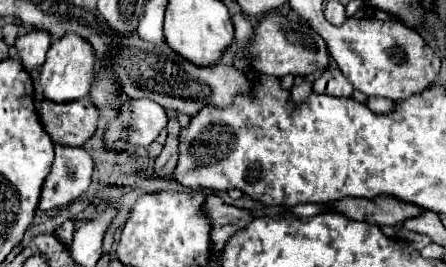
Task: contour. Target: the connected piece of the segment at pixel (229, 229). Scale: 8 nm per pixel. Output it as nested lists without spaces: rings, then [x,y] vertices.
[[[212,192],[206,198],[206,210],[212,218],[212,246],[214,250],[222,250],[226,246],[226,240],[244,228],[244,224],[250,224],[254,220],[252,210],[244,210],[238,206],[228,206],[222,202],[222,198]]]

